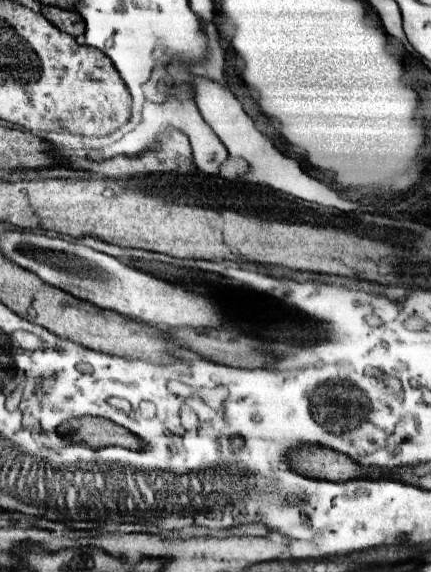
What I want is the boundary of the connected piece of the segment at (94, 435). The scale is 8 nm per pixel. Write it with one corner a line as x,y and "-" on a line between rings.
101,417
71,419
71,421
63,423
59,431
63,431
63,429
73,429
75,443
85,443
91,449
101,449
101,447
109,447
109,445
119,445
119,447
127,447
127,449
143,447
141,437
137,437
129,429
123,429
121,425
115,425
113,421
101,419

